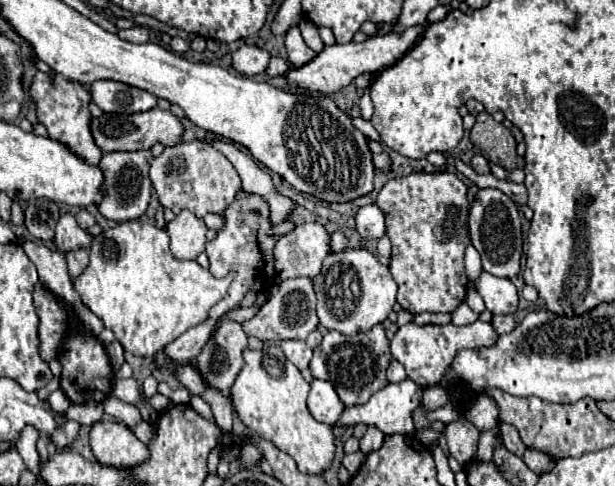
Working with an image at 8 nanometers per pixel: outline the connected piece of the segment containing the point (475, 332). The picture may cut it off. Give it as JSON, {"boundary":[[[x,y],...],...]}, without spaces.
{"boundary":[[[481,319],[463,327],[457,327],[453,323],[423,325],[423,327],[415,323],[407,323],[399,327],[395,337],[391,339],[391,355],[405,367],[411,381],[419,383],[421,387],[435,387],[445,379],[447,371],[451,371],[451,363],[459,349],[491,347],[497,343],[497,339],[499,339],[499,333],[495,331],[495,327],[491,327],[489,321],[481,321]]]}

